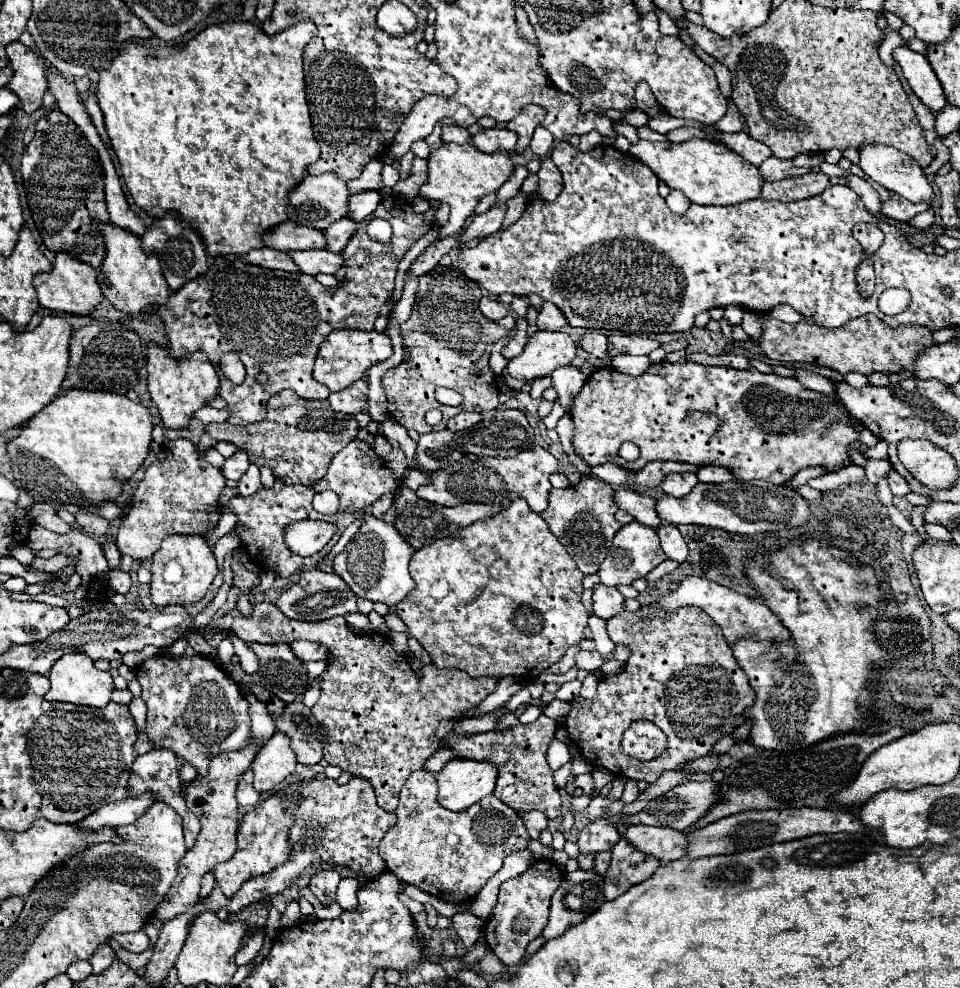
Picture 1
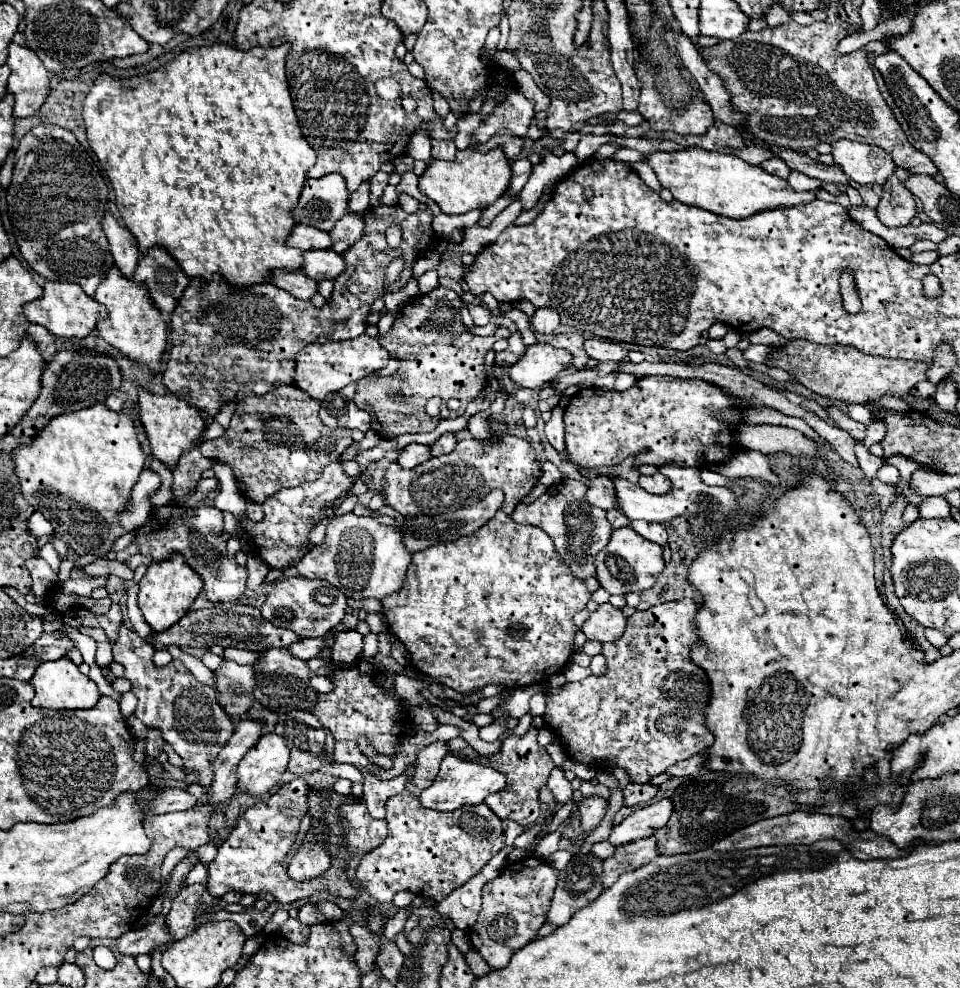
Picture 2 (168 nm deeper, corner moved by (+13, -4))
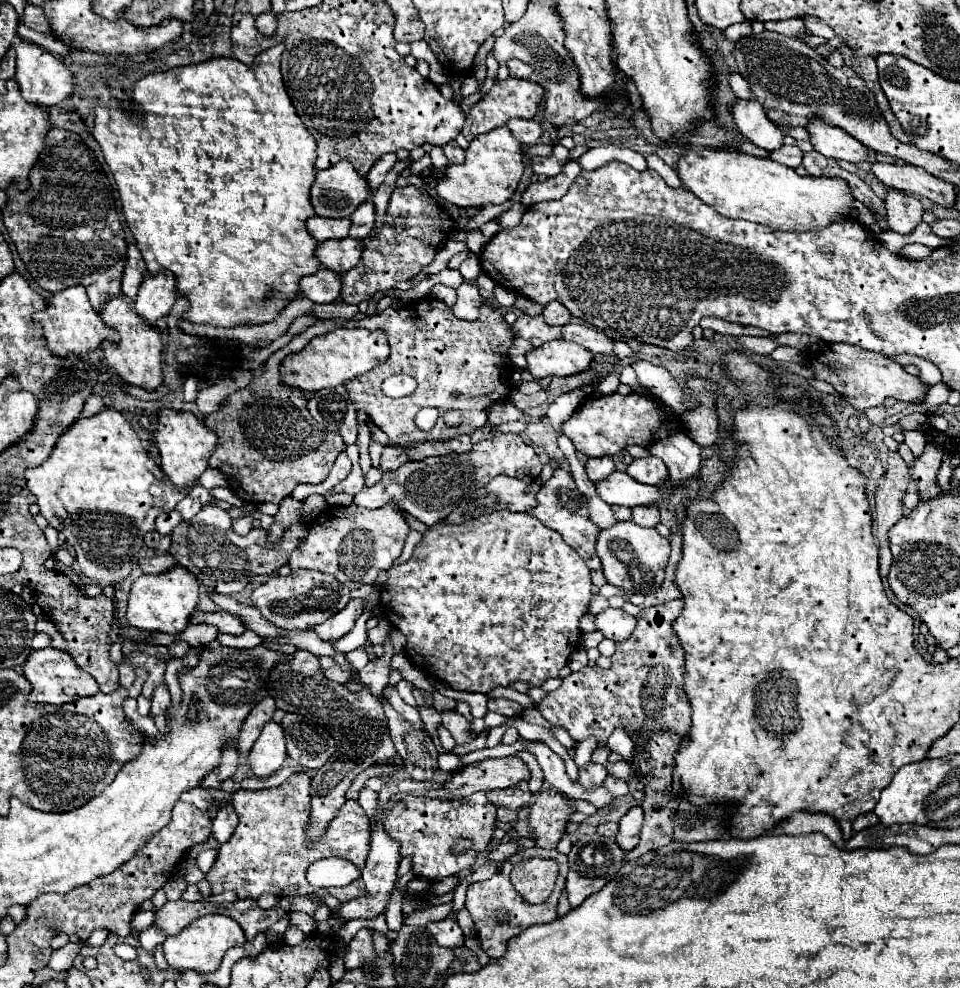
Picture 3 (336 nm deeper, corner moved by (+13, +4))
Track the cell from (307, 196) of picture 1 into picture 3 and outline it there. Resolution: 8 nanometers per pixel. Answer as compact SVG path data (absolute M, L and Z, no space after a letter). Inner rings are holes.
M338 162L316 172L310 188L310 202L318 216L344 218L350 216L368 198L368 184L350 162Z

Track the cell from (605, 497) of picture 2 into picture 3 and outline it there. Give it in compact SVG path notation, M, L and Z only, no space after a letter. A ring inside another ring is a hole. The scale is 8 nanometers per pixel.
M610 456L588 458L588 462L586 462L586 474L594 484L598 484L602 478L608 478L614 470L616 470L614 460Z

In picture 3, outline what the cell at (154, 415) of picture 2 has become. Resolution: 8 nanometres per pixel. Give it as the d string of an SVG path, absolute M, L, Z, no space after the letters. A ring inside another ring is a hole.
M162 408L158 412L158 426L152 442L160 452L160 464L164 474L174 482L174 486L190 488L208 466L208 458L216 446L216 434L206 430L206 424L192 412Z

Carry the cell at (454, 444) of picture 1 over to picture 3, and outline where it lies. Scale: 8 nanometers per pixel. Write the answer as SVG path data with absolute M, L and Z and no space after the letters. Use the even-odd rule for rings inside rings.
M388 446L382 452L382 460L380 460L380 470L396 470L398 466L402 466L408 460L408 448L400 448L400 446Z

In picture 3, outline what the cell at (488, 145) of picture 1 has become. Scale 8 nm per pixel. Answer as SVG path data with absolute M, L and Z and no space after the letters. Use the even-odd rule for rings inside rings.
M510 120L506 122L506 126L510 128L512 136L524 144L524 146L534 146L538 142L538 138L542 136L542 124L536 120Z

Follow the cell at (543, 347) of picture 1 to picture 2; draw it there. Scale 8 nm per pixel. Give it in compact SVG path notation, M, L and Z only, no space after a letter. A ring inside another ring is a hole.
M548 344L528 346L518 364L510 366L510 378L522 388L540 388L552 382L558 372L572 366L572 354L568 350L556 350Z

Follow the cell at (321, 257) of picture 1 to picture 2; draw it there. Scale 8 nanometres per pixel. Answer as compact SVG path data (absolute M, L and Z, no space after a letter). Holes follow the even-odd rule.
M308 250L304 254L304 274L314 280L334 280L346 270L346 262L334 250Z

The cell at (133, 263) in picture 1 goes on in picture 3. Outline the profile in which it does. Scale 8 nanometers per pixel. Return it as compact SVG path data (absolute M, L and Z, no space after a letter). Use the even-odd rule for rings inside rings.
M124 294L108 298L100 316L108 326L114 326L120 334L118 344L104 342L102 348L104 348L106 362L120 374L120 378L124 382L128 382L132 386L156 390L162 384L162 350L164 350L164 344L162 344L160 328L148 324L142 316L138 316L138 312L132 308L132 304L126 302Z

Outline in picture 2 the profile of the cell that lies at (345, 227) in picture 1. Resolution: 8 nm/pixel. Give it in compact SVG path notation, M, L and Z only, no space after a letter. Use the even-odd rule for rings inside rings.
M348 212L346 218L338 220L338 226L334 226L334 230L330 232L334 246L332 250L342 254L346 252L354 242L358 242L358 238L362 238L364 234L364 218L358 212Z

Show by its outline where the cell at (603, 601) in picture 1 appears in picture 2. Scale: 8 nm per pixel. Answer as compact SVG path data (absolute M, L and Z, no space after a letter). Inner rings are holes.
M602 604L596 612L590 614L586 624L582 626L582 632L590 640L598 640L604 644L618 640L624 634L624 628L626 628L626 616L622 614L622 610L614 608L612 604Z

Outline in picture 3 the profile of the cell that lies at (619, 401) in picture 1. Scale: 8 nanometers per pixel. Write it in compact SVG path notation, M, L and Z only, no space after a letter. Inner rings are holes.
M614 392L608 396L586 398L570 416L570 420L562 426L562 432L566 432L566 436L572 440L578 452L582 452L588 458L600 458L618 456L630 444L648 448L650 442L656 438L658 428L664 424L668 424L668 416L658 400L638 392L632 392L628 396Z

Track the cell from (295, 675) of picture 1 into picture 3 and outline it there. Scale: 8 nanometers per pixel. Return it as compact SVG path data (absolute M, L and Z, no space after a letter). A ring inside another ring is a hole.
M296 650L290 654L290 662L276 664L268 678L268 696L276 700L276 708L284 712L296 712L300 716L314 716L314 722L326 726L330 734L334 734L338 750L334 756L322 766L310 782L310 822L306 828L308 844L318 842L322 834L326 834L326 826L330 818L334 818L340 806L346 802L344 794L350 788L356 774L372 768L372 766L390 766L396 762L396 750L388 734L386 716L382 706L388 702L386 696L372 696L368 688L362 688L352 694L352 690L344 684L332 682L322 674L318 656Z

